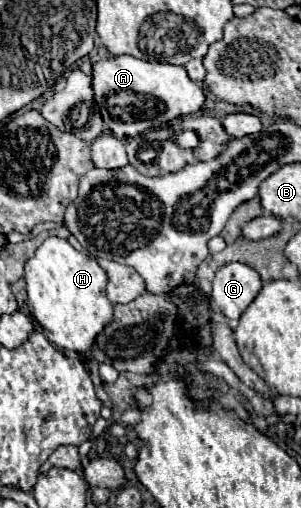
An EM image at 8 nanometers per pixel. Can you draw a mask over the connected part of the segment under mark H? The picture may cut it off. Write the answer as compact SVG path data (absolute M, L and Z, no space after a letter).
M47 238L25 264L29 312L43 326L51 344L61 350L87 354L95 338L113 318L113 304L105 296L107 274L91 256L77 252L63 238Z

